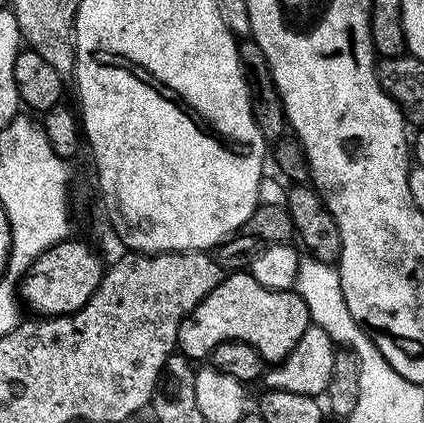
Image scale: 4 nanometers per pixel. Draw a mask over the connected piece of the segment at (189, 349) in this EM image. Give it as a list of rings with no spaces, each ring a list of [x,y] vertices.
[[[233,270],[228,273],[195,306],[195,310],[179,326],[177,348],[180,355],[186,356],[191,362],[201,362],[210,355],[215,346],[228,340],[242,340],[255,350],[270,365],[276,366],[285,360],[303,334],[311,327],[307,302],[295,290],[280,292],[274,288],[263,286],[263,282],[255,282],[255,278],[247,270]]]

